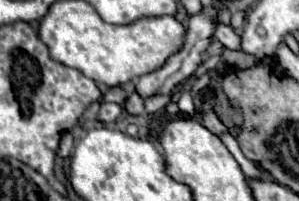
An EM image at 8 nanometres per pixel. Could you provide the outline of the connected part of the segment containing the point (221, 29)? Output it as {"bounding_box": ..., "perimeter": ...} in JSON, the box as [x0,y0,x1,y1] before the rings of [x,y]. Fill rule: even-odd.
{"bounding_box":[214,21,240,49],"perimeter":[[[216,21],[214,27],[214,39],[218,39],[226,49],[240,49],[240,37],[234,33],[232,27]]]}

